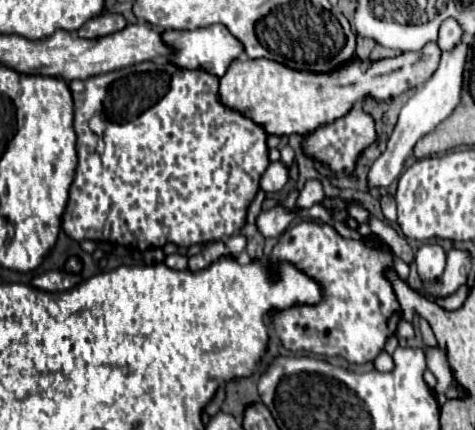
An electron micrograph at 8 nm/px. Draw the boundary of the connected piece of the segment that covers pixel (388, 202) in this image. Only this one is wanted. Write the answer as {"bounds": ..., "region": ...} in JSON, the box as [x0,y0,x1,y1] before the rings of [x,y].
{"bounds":[382,196,397,222],"region":[[[384,196],[384,201],[382,203],[384,207],[384,217],[390,222],[395,222],[397,220],[397,206],[393,196]]]}

